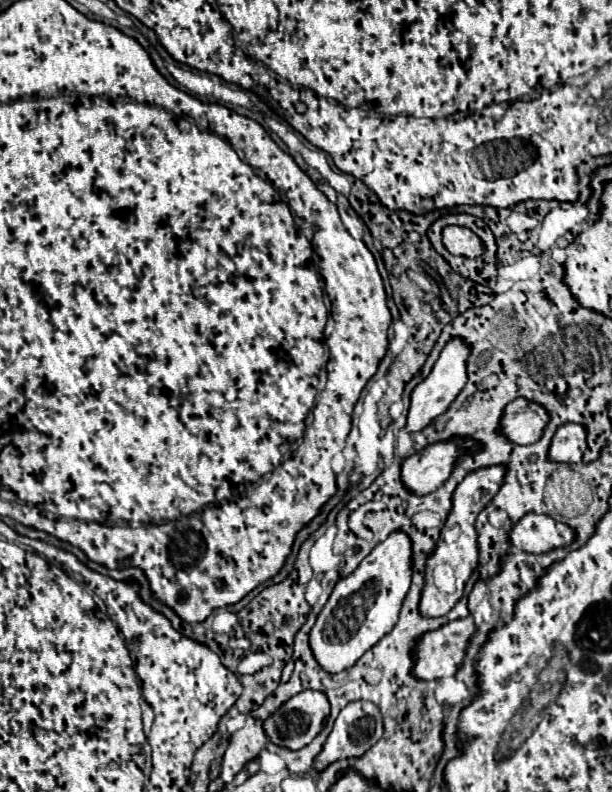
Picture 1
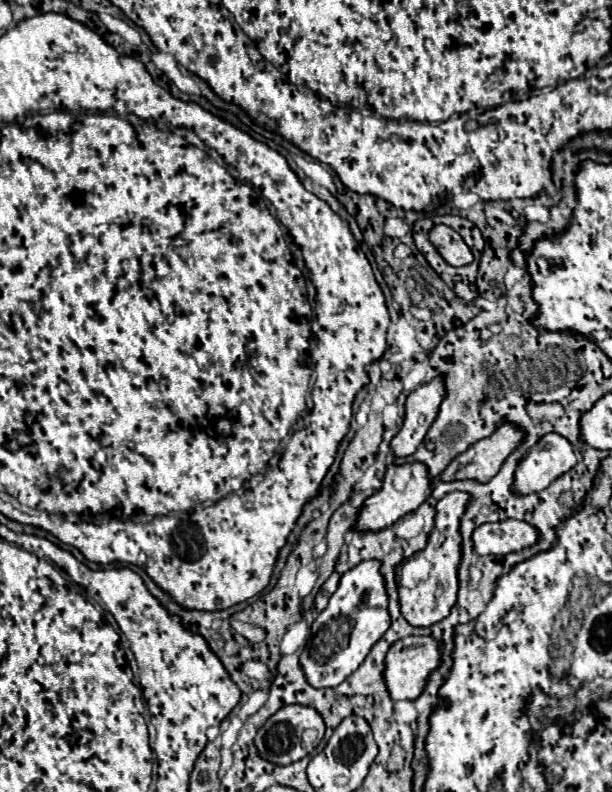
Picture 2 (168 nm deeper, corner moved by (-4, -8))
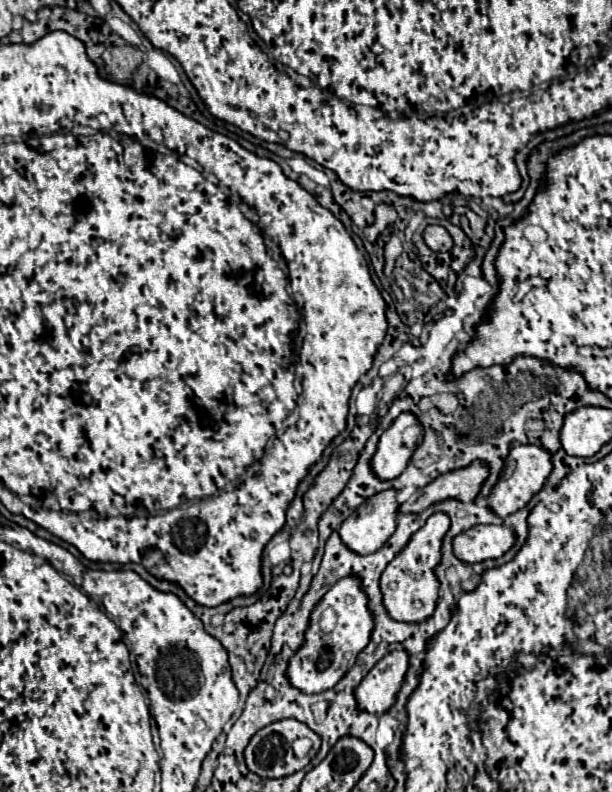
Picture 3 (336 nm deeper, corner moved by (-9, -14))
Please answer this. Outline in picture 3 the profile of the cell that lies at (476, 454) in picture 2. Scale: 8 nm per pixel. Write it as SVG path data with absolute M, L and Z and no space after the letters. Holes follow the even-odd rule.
M472 462L466 468L442 474L428 486L416 490L404 504L400 504L398 514L418 514L428 506L448 498L470 502L480 492L480 486L486 480L486 476L488 468L482 462Z

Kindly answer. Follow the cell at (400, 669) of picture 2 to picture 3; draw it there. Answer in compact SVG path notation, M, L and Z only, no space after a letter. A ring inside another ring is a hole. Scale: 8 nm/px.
M394 650L376 662L366 678L362 678L362 682L354 688L358 710L366 710L370 714L384 714L390 710L390 706L396 702L406 670L408 652L404 650Z

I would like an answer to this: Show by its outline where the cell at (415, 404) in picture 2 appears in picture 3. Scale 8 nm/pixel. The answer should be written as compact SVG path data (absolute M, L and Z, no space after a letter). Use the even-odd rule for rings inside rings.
M400 414L378 440L376 454L370 460L372 472L380 480L394 480L408 464L412 452L422 440L422 426L414 414Z

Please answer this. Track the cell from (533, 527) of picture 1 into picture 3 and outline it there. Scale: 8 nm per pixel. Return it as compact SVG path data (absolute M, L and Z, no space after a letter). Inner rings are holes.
M472 526L452 540L452 552L462 562L482 562L500 558L514 544L514 532L506 526Z

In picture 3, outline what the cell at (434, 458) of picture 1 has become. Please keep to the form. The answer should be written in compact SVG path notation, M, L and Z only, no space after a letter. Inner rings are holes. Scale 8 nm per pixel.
M386 490L358 506L356 512L342 522L338 534L348 550L366 556L380 550L394 534L396 518L396 490Z

